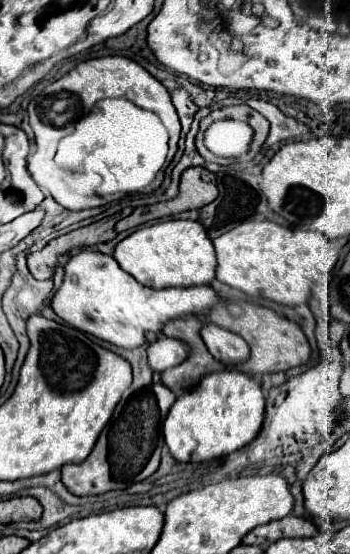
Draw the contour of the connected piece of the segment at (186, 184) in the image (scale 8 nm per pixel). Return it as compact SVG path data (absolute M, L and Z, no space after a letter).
M200 166L198 168L188 168L182 174L180 192L174 200L160 202L160 204L154 204L154 206L136 208L128 218L124 218L116 224L116 232L124 232L128 228L146 224L146 222L156 220L156 218L166 218L166 216L174 216L178 212L202 208L202 206L210 204L216 196L218 196L216 176L210 170L200 168Z

